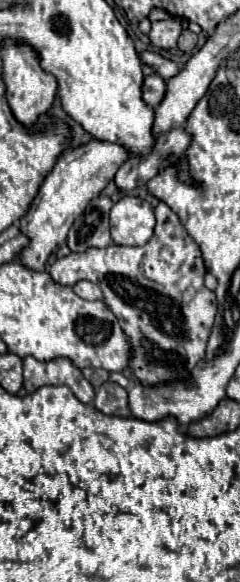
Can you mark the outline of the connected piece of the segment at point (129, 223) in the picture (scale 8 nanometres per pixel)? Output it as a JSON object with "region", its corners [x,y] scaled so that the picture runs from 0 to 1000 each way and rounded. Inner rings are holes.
{"region":[[[517,337],[467,354],[458,402],[475,419],[592,423],[633,409],[642,385],[642,361],[608,344]]]}

